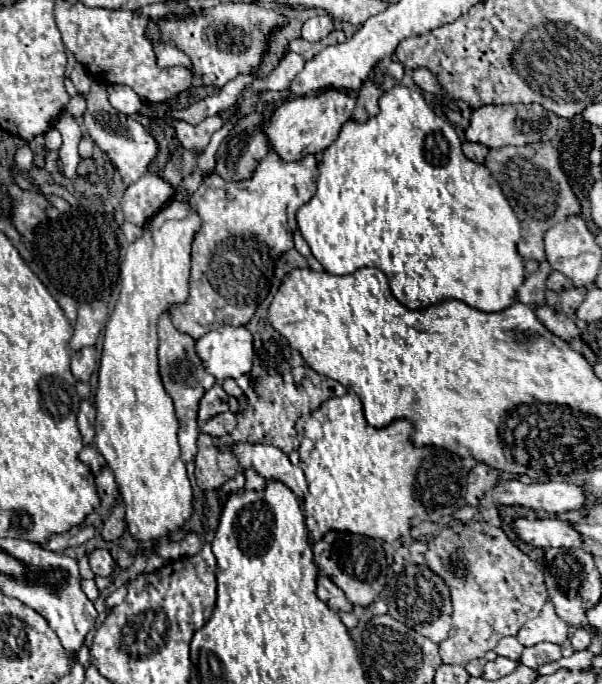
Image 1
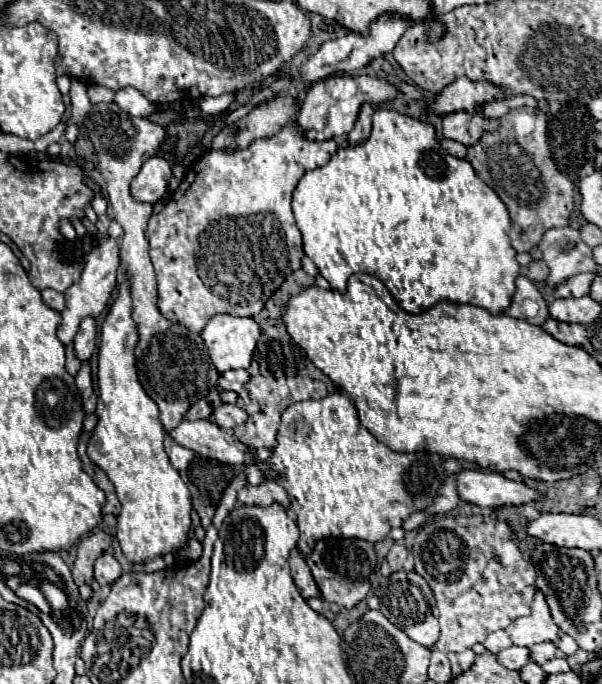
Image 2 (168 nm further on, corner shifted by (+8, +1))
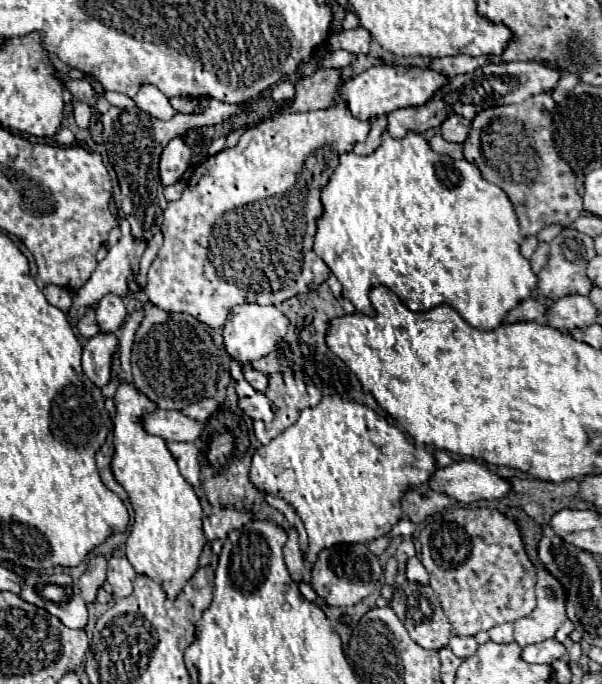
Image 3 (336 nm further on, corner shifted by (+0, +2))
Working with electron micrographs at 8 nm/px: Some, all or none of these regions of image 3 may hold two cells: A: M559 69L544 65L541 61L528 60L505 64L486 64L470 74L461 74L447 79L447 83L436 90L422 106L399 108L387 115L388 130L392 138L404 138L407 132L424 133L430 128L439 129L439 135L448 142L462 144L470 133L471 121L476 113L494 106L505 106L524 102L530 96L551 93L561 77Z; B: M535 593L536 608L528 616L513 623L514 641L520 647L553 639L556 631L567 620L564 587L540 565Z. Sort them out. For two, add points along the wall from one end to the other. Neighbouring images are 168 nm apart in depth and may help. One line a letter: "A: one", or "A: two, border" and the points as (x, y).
A: two, border (471, 120), (457, 113), (452, 113), (439, 128)
B: one

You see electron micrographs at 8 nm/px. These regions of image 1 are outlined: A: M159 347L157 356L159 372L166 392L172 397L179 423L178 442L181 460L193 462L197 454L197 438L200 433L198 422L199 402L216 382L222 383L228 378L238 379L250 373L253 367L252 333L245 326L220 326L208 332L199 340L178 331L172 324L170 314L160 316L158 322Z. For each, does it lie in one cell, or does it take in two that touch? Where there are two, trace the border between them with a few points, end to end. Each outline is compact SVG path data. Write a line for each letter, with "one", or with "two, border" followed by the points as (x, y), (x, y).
A: two, border (195, 340), (194, 351), (197, 357), (203, 367), (217, 381)

